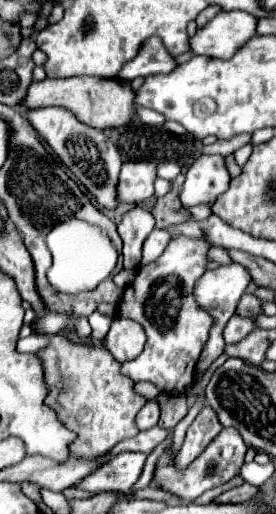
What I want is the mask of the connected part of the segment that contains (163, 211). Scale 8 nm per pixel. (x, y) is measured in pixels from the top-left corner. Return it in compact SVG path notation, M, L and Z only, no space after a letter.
M179 174L173 181L171 192L167 196L155 200L155 206L151 208L151 214L153 214L155 222L157 222L157 228L167 228L171 224L179 224L179 222L187 222L189 220L189 214L183 210L177 196L184 180L184 174Z

